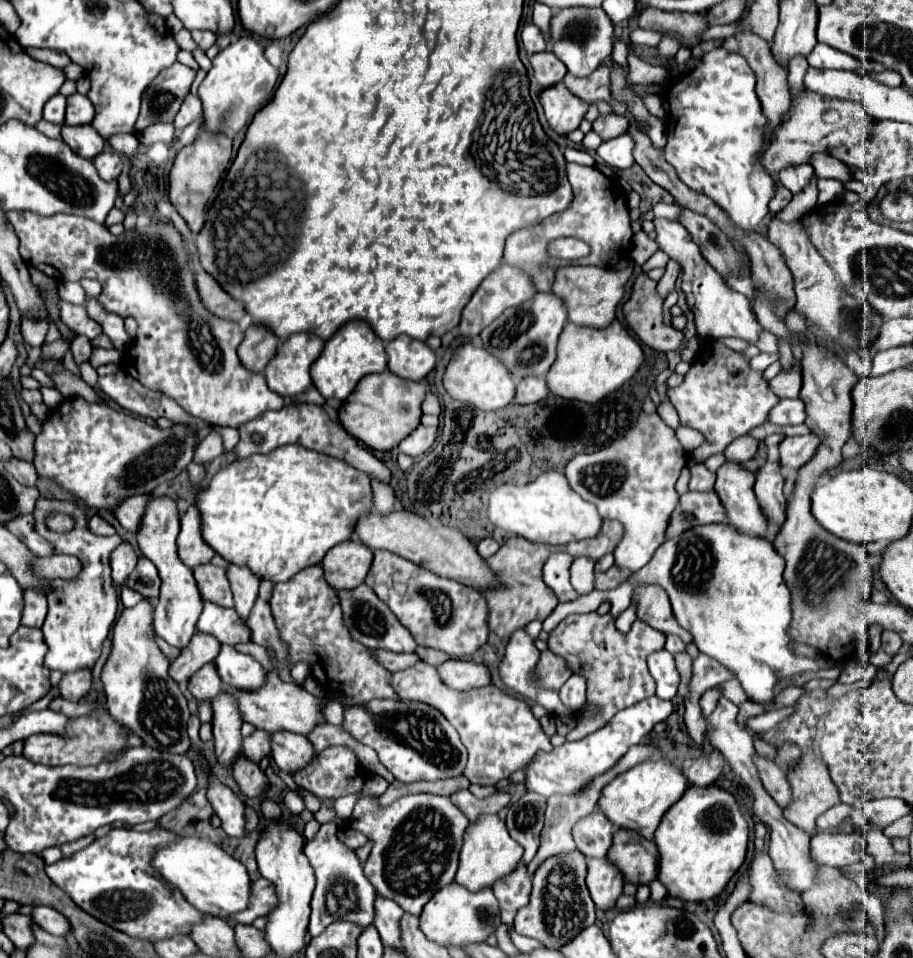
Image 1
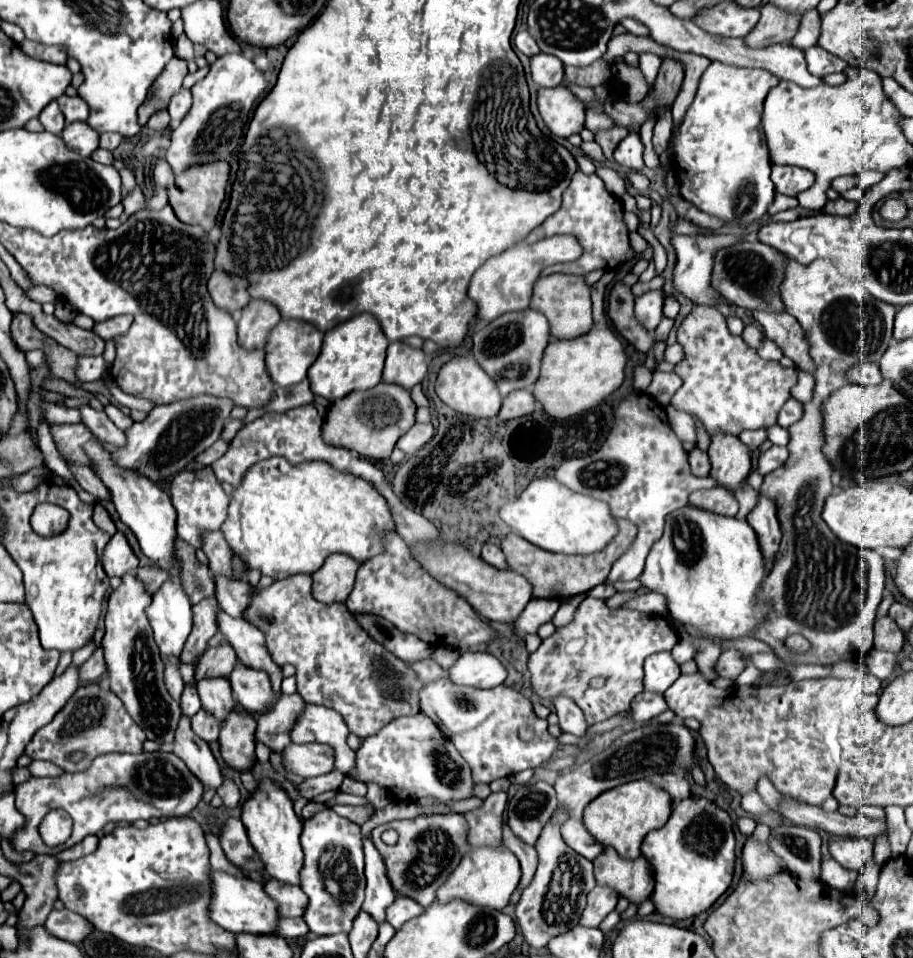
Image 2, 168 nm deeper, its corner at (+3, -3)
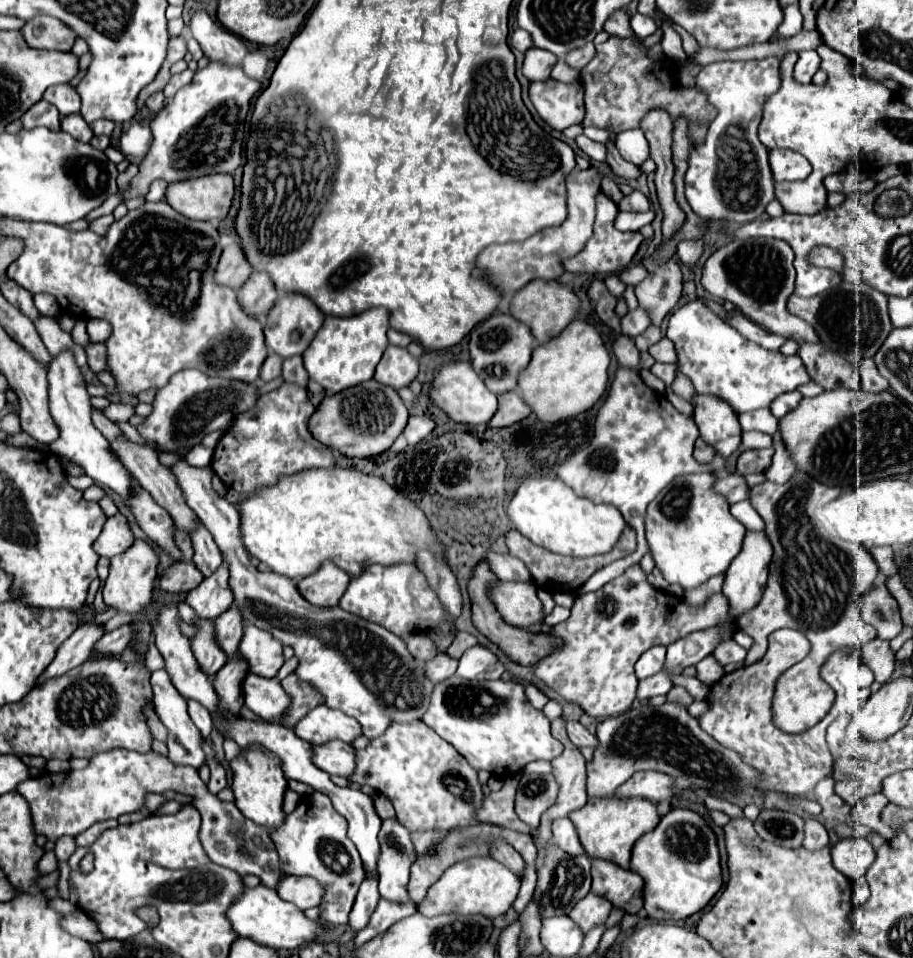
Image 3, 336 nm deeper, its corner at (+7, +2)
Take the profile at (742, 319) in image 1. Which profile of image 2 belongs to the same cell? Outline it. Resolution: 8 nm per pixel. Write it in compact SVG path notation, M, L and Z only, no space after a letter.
M717 232L717 234L713 234L713 236L675 236L675 238L673 238L673 246L675 246L675 252L677 252L677 266L675 266L675 274L673 274L673 284L675 284L675 286L677 286L677 288L679 288L679 290L681 290L681 292L683 292L683 294L685 294L685 296L687 296L687 298L693 302L693 304L705 304L705 306L713 306L717 300L719 300L719 302L725 302L725 300L723 300L723 298L721 298L721 296L719 296L719 294L717 294L713 288L711 288L711 270L709 270L709 268L713 266L713 256L715 256L715 252L717 252L719 248L725 248L725 246L735 244L737 240L741 240L741 238L737 238L737 236L729 236L729 234L723 234L723 232Z

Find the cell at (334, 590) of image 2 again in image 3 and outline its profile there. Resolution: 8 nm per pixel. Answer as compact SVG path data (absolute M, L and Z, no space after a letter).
M325 561L319 571L299 581L301 595L319 607L337 605L351 581L351 575L339 569L333 561Z

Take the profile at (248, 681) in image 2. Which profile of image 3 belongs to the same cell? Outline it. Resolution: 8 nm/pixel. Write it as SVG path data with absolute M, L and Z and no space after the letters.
M249 673L243 683L243 693L245 705L263 721L279 719L279 715L287 711L289 699L277 679L265 679Z

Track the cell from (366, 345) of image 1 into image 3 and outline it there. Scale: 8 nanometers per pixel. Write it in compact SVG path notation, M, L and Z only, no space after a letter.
M367 309L355 317L325 317L323 327L317 331L311 347L303 353L303 363L313 381L323 385L327 395L369 381L387 347L389 319L383 309Z

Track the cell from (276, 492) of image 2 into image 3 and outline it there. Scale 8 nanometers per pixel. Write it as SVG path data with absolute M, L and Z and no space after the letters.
M307 469L293 475L281 475L275 485L261 487L251 497L247 497L241 507L241 535L245 549L251 557L267 563L271 571L287 575L291 579L303 579L319 569L325 559L335 561L351 575L359 575L363 567L371 563L391 565L391 563L415 563L415 551L423 547L423 543L439 543L433 535L431 525L423 511L415 507L407 497L399 495L389 483L383 479L367 475L357 469Z

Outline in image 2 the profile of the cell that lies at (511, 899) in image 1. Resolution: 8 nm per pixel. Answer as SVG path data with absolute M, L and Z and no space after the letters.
M503 822L503 844L519 858L521 862L521 870L523 870L523 876L521 876L521 886L529 886L531 880L533 880L533 874L535 874L535 868L537 868L537 852L531 844L523 844L523 840L519 840L511 828L507 828L507 822Z

